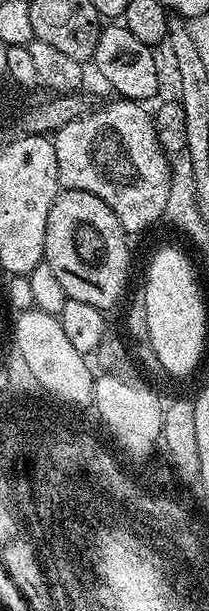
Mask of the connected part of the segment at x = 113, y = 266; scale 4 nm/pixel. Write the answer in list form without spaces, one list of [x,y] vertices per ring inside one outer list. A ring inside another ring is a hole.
[[[64,189],[55,197],[53,208],[49,208],[43,261],[53,268],[68,298],[93,304],[93,308],[106,312],[110,302],[120,302],[115,296],[123,298],[126,291],[127,269],[131,266],[127,241],[127,231],[105,200],[89,192]]]

